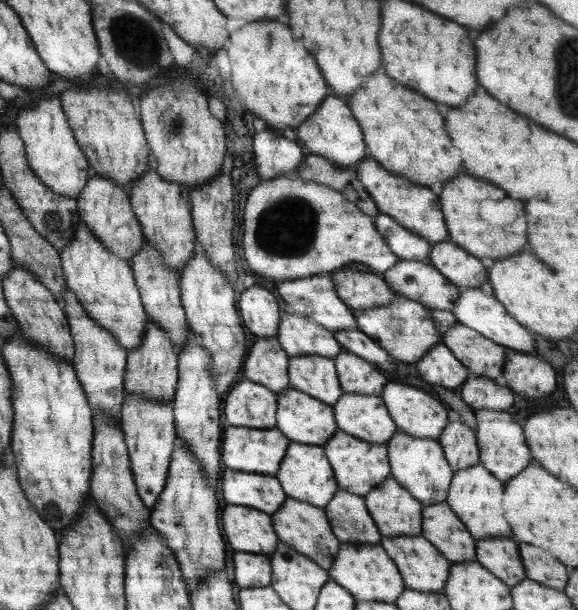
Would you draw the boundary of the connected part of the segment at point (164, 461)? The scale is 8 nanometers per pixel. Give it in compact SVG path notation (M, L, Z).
M124 392L123 404L121 404L121 412L119 412L119 430L126 443L137 495L148 509L154 506L158 495L163 491L169 457L177 443L172 409L172 404L157 404L157 401L153 400L139 400L137 396Z

